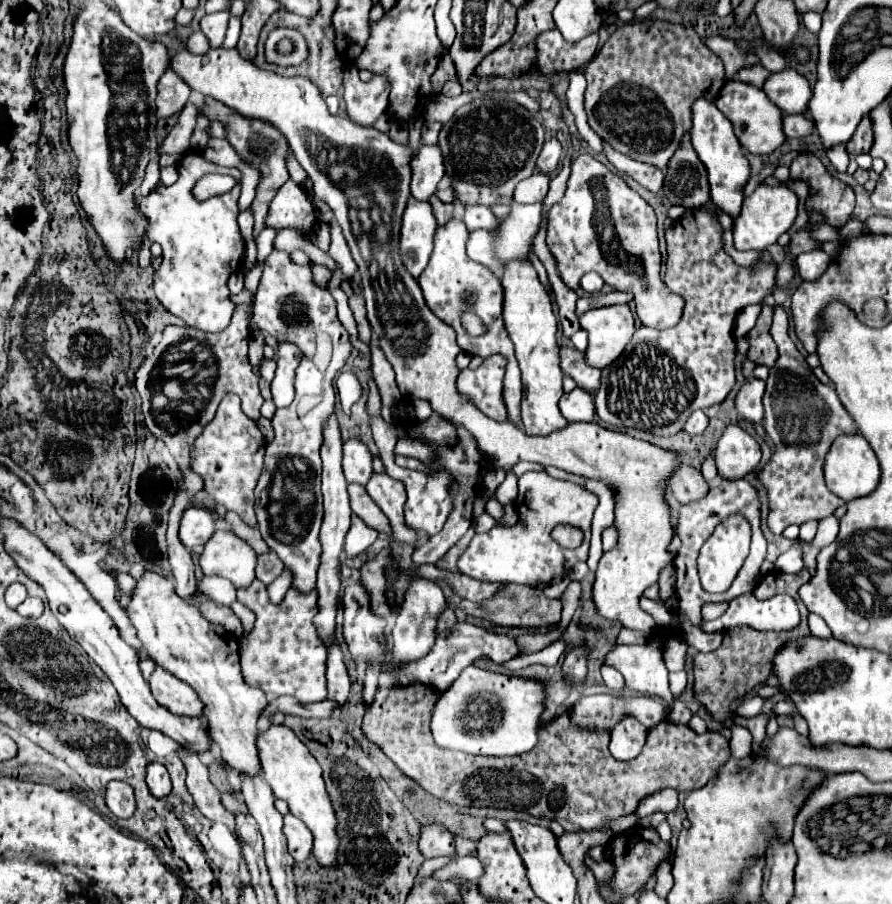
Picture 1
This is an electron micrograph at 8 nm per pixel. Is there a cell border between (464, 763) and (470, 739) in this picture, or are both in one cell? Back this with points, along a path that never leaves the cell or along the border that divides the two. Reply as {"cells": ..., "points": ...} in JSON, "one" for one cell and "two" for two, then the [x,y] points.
{"cells":"two","points":[[432,729],[434,740],[440,748],[465,752],[466,754],[484,755],[485,757],[507,756]]}

